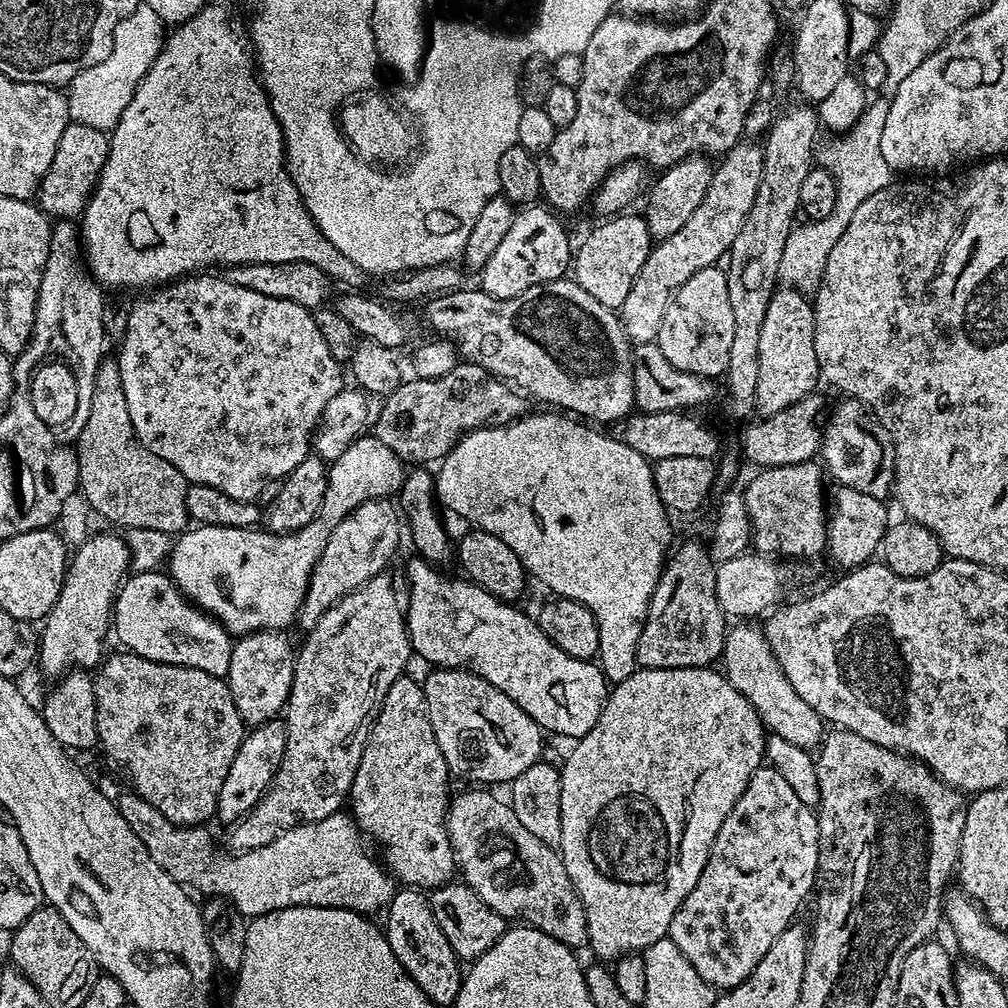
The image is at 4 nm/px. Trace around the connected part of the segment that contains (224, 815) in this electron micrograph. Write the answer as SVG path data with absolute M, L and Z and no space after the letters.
M277 718L268 720L264 724L255 725L245 735L242 746L238 746L238 754L234 754L234 762L230 762L226 782L222 782L222 794L218 794L216 811L219 819L235 822L264 797L282 762L282 754L286 750L287 733L285 721Z

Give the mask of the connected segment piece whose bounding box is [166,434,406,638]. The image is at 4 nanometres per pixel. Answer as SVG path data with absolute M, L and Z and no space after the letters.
M362 434L336 460L331 461L327 476L326 497L320 515L297 532L269 532L250 528L227 528L201 524L189 527L175 537L172 555L166 561L167 571L181 592L202 612L216 617L233 637L247 636L250 632L284 630L300 615L300 607L308 589L314 566L338 523L370 499L385 499L395 495L404 484L406 468L402 460L375 434Z

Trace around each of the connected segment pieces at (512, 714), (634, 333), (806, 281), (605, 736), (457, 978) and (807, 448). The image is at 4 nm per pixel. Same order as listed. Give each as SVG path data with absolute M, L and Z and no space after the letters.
M436 668L428 677L423 677L422 683L426 694L426 706L430 710L430 726L434 726L434 738L438 738L438 746L448 763L449 773L453 777L461 776L464 780L476 786L494 786L492 784L504 784L516 780L522 770L530 770L542 756L546 747L545 733L502 690L490 686L481 676L476 676L473 672L463 668Z
M741 142L734 145L715 165L709 189L706 190L705 197L702 198L694 214L687 219L680 230L665 240L653 243L646 262L642 262L642 270L638 270L638 278L634 278L634 286L630 286L630 294L626 294L626 302L618 309L620 325L623 326L624 333L633 345L653 343L662 326L662 318L666 318L666 310L672 304L678 289L698 270L719 265L727 257L734 238L738 238L738 230L742 230L742 222L746 222L746 214L750 214L750 206L754 206L754 196L758 194L758 182L762 182L763 161L764 150L759 143Z
M887 95L874 99L857 118L848 131L833 135L819 147L818 162L835 180L834 210L826 218L797 225L786 240L786 247L779 263L779 278L785 287L797 288L805 294L815 293L820 288L825 274L826 261L834 245L842 238L843 231L850 226L854 213L866 198L877 193L892 182L894 173L882 155L882 129L886 126L886 114L890 110Z
M637 667L630 678L615 685L609 691L604 702L602 714L598 714L598 722L585 736L575 741L572 753L565 755L560 768L562 782L562 838L558 853L565 864L570 882L577 891L578 898L585 907L586 926L589 927L590 951L600 962L615 962L621 956L643 953L644 949L654 946L654 942L665 939L670 930L670 922L682 906L686 894L698 886L698 878L702 878L702 870L710 858L710 850L714 846L714 838L718 838L718 830L722 830L722 822L734 810L734 802L742 798L742 790L750 782L750 778L766 760L766 729L756 708L729 682L723 671L715 667L707 668L641 668Z
M401 887L393 894L386 915L388 915L386 935L390 942L390 950L394 950L394 958L402 962L406 974L410 974L416 985L438 1006L455 1005L460 993L462 964L457 960L454 950L450 950L450 942L446 942L442 926L434 922L431 899L419 888Z
M809 394L786 406L786 410L778 410L772 416L757 419L757 424L750 425L744 432L743 459L756 464L757 469L790 466L812 460L820 451L823 408L824 404L816 394Z

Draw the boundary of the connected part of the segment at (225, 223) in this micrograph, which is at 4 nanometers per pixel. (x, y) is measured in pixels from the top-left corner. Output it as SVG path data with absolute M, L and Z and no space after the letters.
M205 3L202 11L191 16L185 24L175 25L167 33L158 58L154 58L142 82L138 82L130 98L130 106L126 106L122 118L116 123L115 128L111 129L106 166L102 168L100 181L96 183L96 189L92 191L88 205L84 207L83 220L82 244L86 249L87 267L101 285L109 289L112 287L151 290L173 280L191 276L197 270L215 269L212 268L215 264L231 266L250 262L294 262L305 259L304 248L329 247L322 230L318 230L314 218L310 218L302 202L302 194L298 194L298 186L294 186L288 173L288 165L284 158L282 126L274 114L268 96L263 90L258 90L258 65L250 47L250 37L245 25L232 20L232 12L226 5Z

